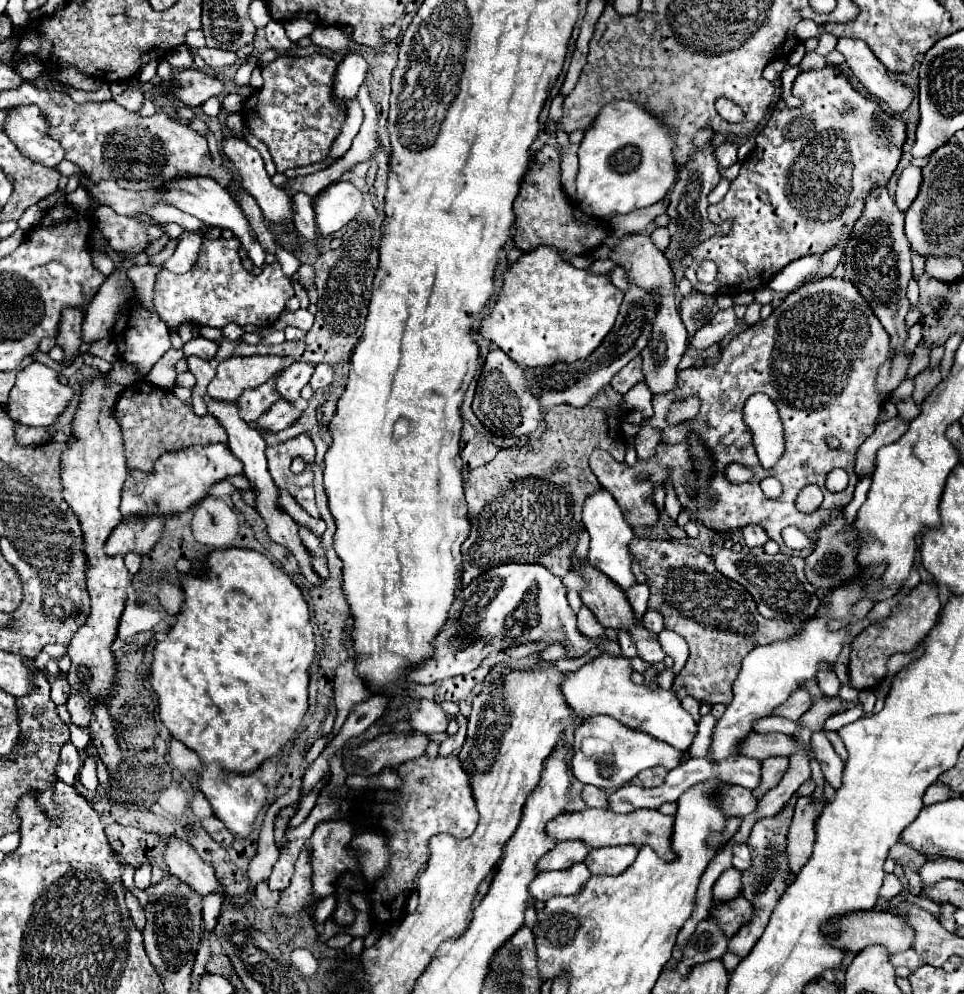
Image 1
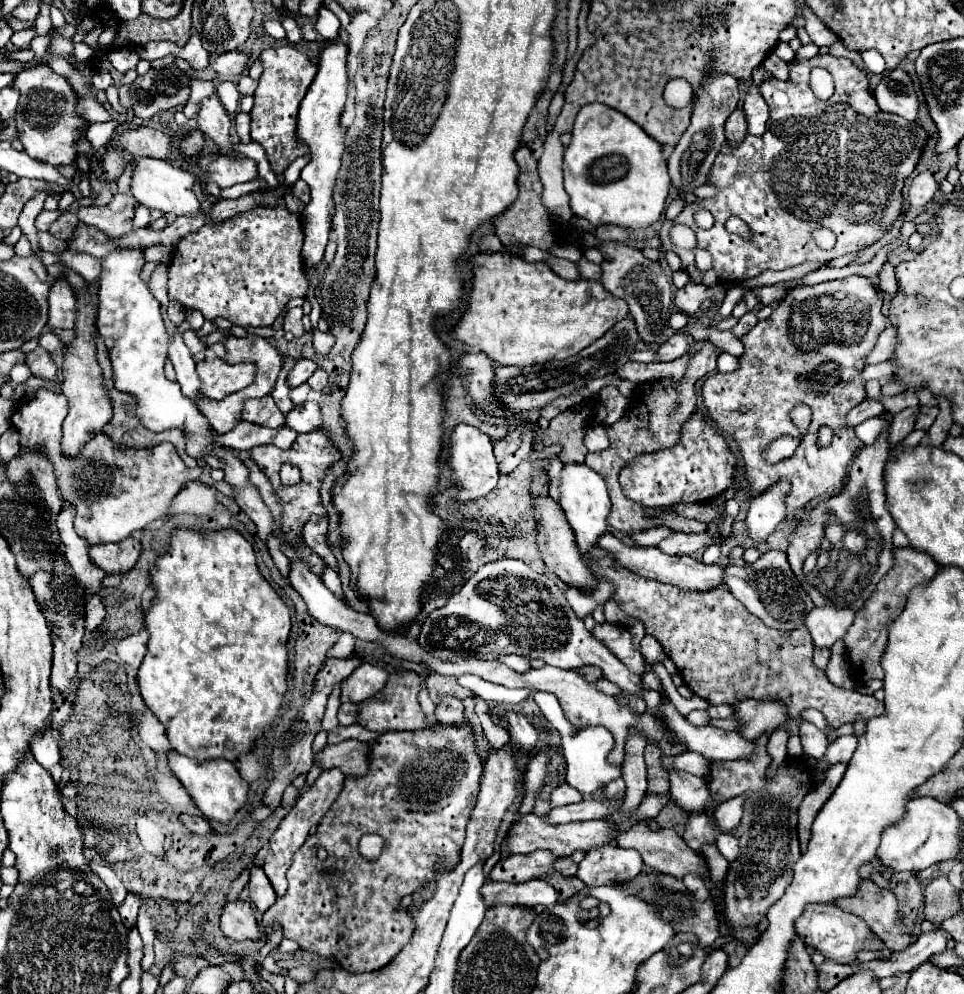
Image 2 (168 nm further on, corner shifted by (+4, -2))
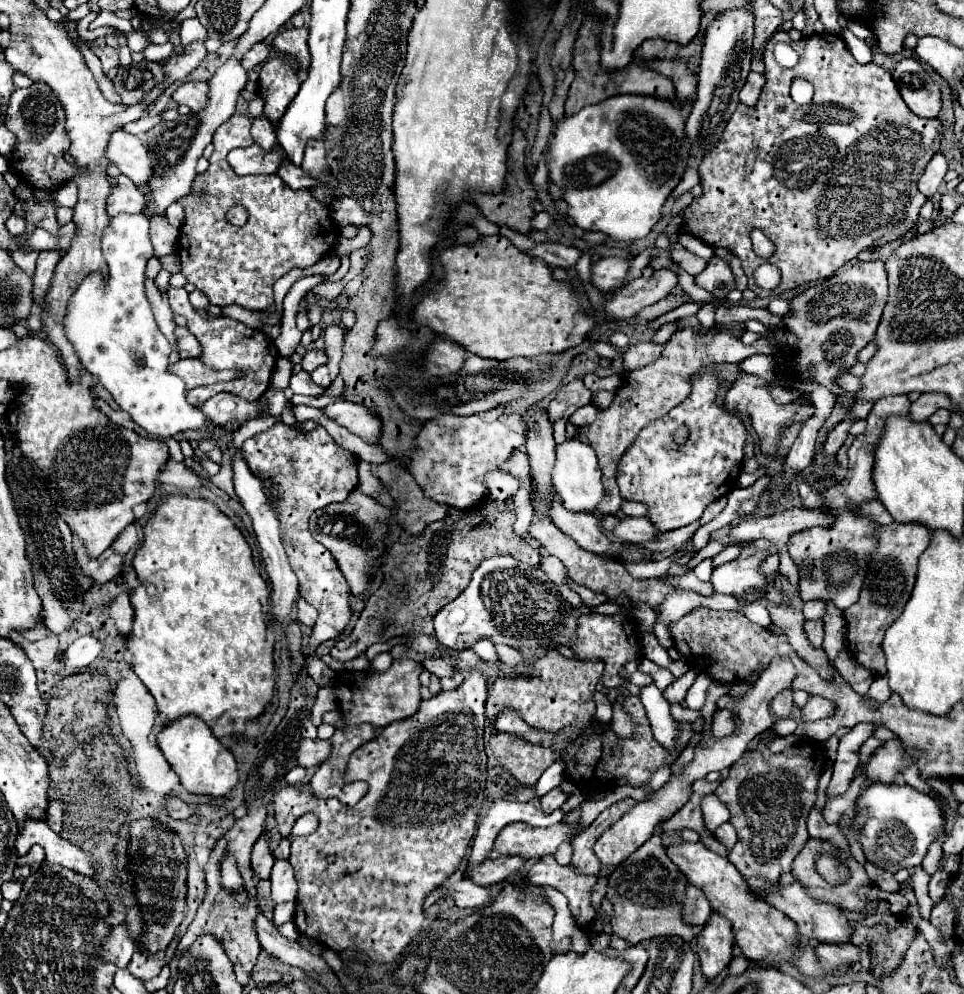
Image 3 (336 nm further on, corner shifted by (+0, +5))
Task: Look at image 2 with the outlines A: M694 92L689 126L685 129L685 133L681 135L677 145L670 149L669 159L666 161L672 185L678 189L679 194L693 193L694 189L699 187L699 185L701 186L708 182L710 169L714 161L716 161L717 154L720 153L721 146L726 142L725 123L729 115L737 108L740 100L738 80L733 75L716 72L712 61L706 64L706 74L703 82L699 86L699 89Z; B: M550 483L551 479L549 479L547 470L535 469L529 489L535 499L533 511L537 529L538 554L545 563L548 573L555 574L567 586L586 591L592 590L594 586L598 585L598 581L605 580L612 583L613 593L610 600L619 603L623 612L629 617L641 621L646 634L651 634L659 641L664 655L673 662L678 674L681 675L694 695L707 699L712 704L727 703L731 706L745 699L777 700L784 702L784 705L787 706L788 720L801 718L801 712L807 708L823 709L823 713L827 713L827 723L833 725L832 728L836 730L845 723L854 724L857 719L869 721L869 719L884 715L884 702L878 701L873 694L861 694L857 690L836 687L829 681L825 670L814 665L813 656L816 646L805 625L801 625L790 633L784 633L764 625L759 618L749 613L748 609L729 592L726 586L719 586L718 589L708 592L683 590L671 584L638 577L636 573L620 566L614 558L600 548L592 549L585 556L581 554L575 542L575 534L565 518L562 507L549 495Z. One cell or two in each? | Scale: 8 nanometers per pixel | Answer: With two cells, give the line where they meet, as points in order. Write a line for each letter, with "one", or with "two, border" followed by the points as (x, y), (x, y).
A: one
B: two, border (583, 555), (582, 561), (589, 572), (598, 580)

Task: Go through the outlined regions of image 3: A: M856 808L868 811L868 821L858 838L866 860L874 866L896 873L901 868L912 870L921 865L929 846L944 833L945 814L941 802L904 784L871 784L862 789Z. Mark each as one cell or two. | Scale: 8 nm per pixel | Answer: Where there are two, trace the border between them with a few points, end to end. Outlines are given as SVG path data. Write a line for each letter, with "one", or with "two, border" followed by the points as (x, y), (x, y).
A: one

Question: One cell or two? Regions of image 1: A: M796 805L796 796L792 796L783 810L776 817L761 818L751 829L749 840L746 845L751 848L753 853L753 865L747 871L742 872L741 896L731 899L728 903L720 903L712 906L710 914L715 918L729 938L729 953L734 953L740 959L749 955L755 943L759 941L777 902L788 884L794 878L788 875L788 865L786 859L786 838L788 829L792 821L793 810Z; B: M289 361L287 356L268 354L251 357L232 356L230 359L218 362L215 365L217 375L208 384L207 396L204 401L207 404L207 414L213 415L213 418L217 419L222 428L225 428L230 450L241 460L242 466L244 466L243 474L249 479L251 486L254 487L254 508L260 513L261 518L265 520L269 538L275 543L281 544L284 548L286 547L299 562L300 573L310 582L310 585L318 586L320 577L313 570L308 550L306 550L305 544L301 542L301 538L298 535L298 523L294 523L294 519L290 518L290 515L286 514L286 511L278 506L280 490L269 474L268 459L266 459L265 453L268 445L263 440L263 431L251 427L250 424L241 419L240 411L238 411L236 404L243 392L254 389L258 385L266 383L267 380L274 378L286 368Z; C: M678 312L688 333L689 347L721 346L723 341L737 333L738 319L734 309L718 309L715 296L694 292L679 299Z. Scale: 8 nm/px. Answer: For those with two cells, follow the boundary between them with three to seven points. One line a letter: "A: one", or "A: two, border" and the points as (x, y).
A: two, border (741, 896), (746, 898), (752, 905), (753, 913), (730, 937)
B: two, border (207, 396), (214, 400), (235, 402)
C: two, border (719, 309), (704, 325), (689, 341)

